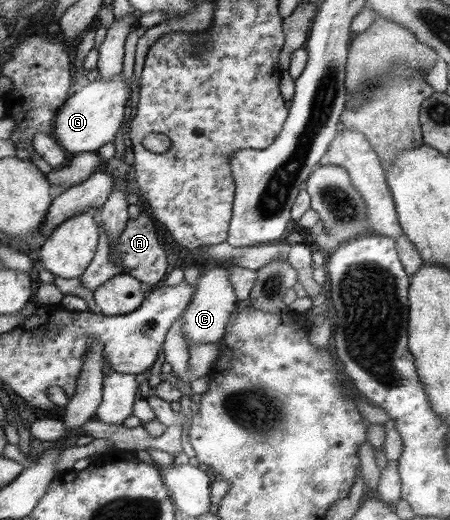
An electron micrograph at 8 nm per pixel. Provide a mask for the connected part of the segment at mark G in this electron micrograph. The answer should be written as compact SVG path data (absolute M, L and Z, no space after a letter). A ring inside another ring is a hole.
M121 72L111 80L101 80L97 77L94 81L89 81L79 91L72 91L58 108L52 124L53 139L68 155L96 152L103 147L103 144L115 138L115 133L121 126L125 114L128 95Z

